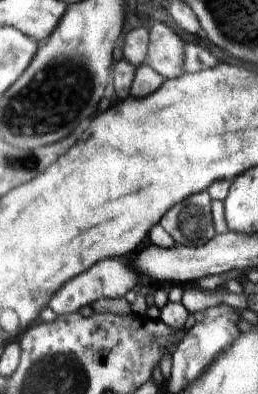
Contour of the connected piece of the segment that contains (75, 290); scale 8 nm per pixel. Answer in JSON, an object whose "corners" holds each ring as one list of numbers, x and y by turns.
{"corners":[[122,258,104,260,104,262,96,264,96,268,80,274,76,280,70,280,70,282,54,296,50,308,52,308,56,314,60,314,60,316,64,316,64,314,68,314,68,316,70,316,70,314,78,314,80,308,90,306,90,304,94,304,96,300,102,300,102,298,122,298,122,296,126,296,136,284,138,284,138,272,136,272,134,266,132,266,132,268,126,266,126,264,122,262]]}

